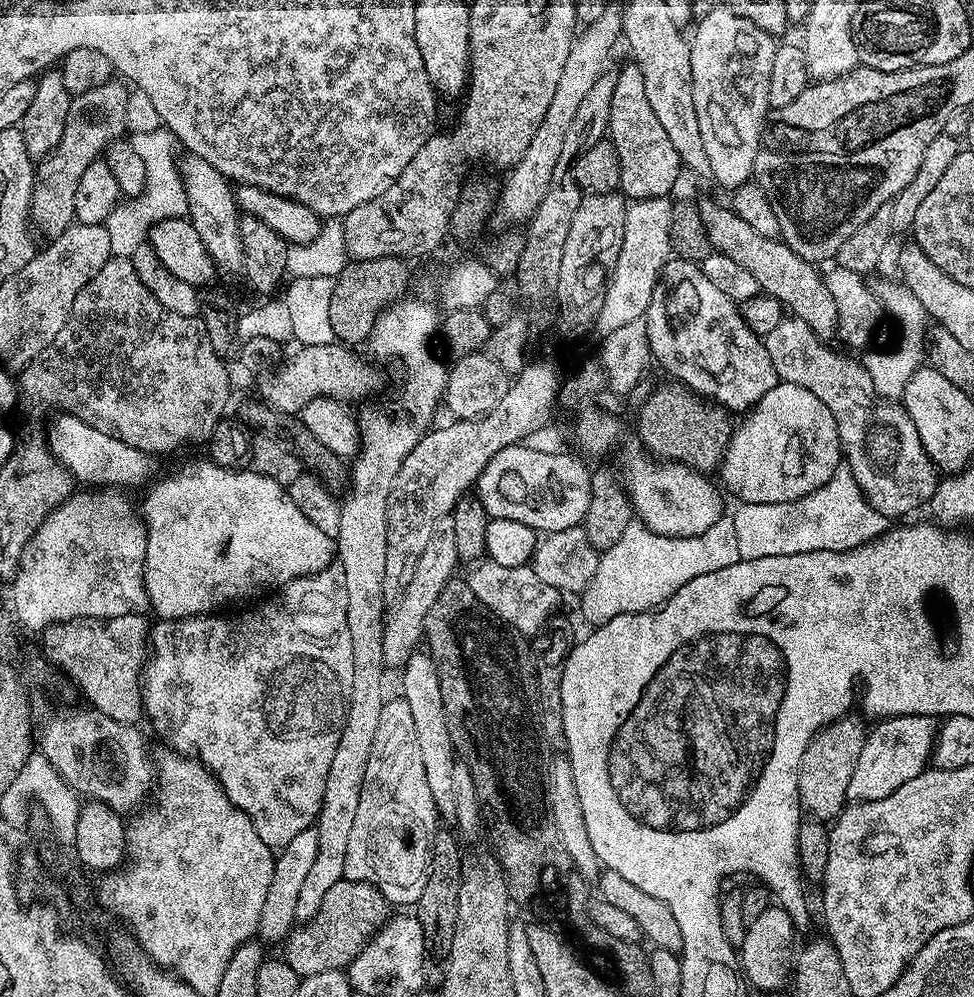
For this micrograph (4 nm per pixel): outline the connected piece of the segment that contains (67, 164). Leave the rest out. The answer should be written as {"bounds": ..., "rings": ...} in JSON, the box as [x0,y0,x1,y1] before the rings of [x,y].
{"bounds":[30,78,129,238],"rings":[[[113,78],[94,90],[86,90],[86,94],[73,96],[70,114],[66,114],[66,126],[62,130],[62,142],[58,142],[56,149],[34,168],[30,220],[37,233],[40,231],[47,238],[55,238],[74,223],[74,194],[78,191],[82,174],[113,140],[125,135],[128,94],[129,89]]]}

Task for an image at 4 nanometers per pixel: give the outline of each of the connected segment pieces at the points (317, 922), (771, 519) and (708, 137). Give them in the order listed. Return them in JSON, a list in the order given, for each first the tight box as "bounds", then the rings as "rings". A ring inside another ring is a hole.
[{"bounds":[288,878,389,978],"rings":[[[347,878],[334,882],[334,886],[326,890],[322,906],[318,906],[310,919],[293,928],[288,935],[288,964],[301,978],[322,974],[322,970],[347,969],[353,958],[360,955],[370,937],[385,923],[389,914],[388,900],[372,884]]]},{"bounds":[731,462,890,560],"rings":[[[843,462],[818,490],[794,502],[742,502],[736,507],[731,518],[741,560],[777,559],[782,554],[810,553],[822,549],[845,552],[876,539],[887,531],[890,524],[886,516],[870,506],[850,466]]]},{"bounds":[688,6,778,190],"rings":[[[713,6],[710,11],[703,13],[695,24],[696,33],[690,36],[688,48],[693,72],[694,107],[698,114],[702,146],[708,159],[707,171],[722,187],[735,190],[753,179],[752,167],[770,116],[770,69],[774,67],[774,54],[778,44],[773,36],[766,34],[766,30],[758,30],[758,26],[750,22],[750,18],[738,18],[738,14],[723,6]]]}]

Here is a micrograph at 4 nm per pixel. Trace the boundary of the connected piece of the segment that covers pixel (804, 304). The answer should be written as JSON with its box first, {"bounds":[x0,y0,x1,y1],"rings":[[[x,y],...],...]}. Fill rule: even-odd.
{"bounds":[699,200,836,338],"rings":[[[712,200],[699,201],[700,217],[706,226],[706,234],[710,238],[713,249],[719,255],[738,262],[742,270],[747,270],[758,282],[761,293],[772,296],[795,319],[806,322],[816,334],[822,338],[831,337],[836,331],[836,307],[830,295],[827,279],[819,272],[817,265],[804,260],[790,246],[779,238],[758,234],[748,223],[742,222],[731,207],[715,204]]]}

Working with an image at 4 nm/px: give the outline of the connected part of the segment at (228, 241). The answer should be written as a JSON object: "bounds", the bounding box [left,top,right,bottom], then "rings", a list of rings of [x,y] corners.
{"bounds":[177,153,244,273],"rings":[[[192,153],[183,155],[177,161],[177,168],[186,190],[187,217],[198,231],[207,252],[211,254],[212,260],[223,273],[224,271],[241,273],[244,268],[244,247],[239,233],[240,208],[228,178],[201,156]]]}

